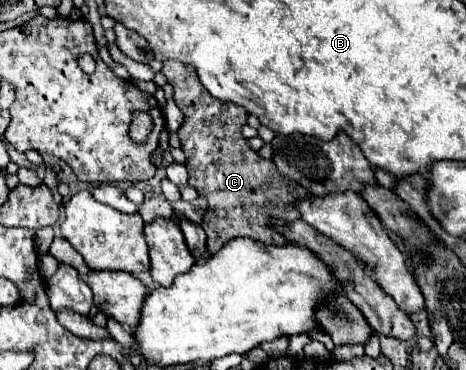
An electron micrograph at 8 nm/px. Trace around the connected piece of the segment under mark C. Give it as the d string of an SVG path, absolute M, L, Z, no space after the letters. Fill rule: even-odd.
M166 61L162 73L168 81L176 81L174 101L184 113L178 137L188 159L188 183L208 201L208 211L202 221L202 229L208 235L208 253L214 255L222 243L228 243L234 237L252 237L264 243L286 243L280 233L274 233L274 229L268 227L268 217L282 217L288 221L298 219L294 199L308 195L308 189L280 175L272 159L264 161L248 147L248 141L240 133L240 127L246 123L246 109L236 103L214 99L206 87L202 87L194 67ZM214 143L222 143L222 147L214 147Z

